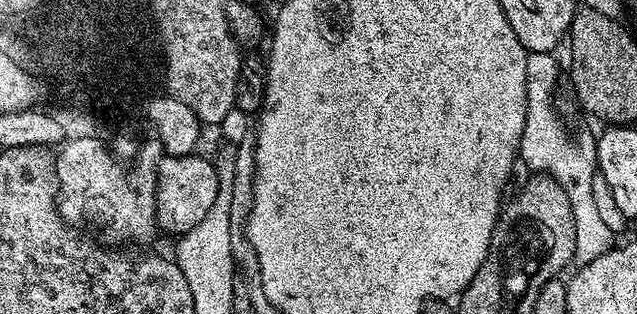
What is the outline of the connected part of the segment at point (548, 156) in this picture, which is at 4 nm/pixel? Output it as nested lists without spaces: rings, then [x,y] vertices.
[[[528,52],[525,62],[525,90],[527,91],[527,113],[523,141],[519,143],[518,159],[531,167],[535,174],[552,176],[569,194],[569,206],[573,206],[573,218],[577,226],[575,260],[580,265],[601,258],[616,243],[616,233],[605,226],[593,202],[593,178],[597,174],[594,135],[583,132],[574,144],[559,112],[555,109],[555,87],[559,84],[559,64],[549,52]]]

